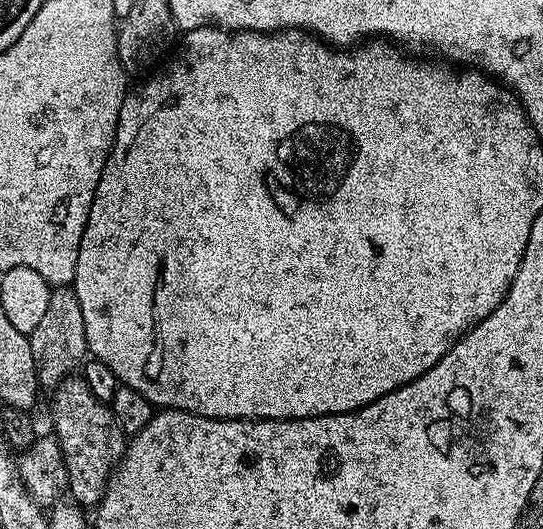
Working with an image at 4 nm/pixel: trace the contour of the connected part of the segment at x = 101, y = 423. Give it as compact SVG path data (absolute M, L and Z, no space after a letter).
M84 378L64 380L52 389L51 396L53 396L51 432L61 447L65 469L69 475L68 495L72 503L81 505L82 509L92 509L100 504L110 476L124 457L127 436L122 432L110 405L95 398L95 394L91 394Z

